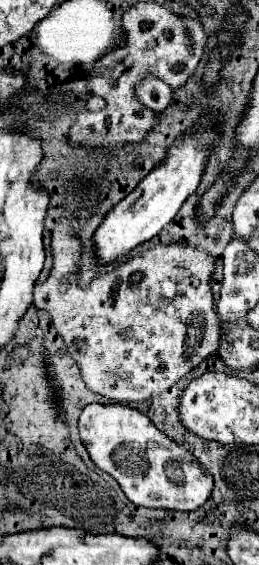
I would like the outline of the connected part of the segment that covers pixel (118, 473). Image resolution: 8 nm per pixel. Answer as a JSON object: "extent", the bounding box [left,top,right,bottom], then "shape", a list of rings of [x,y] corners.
{"extent":[79,404,213,512],"shape":[[[87,404],[79,418],[79,432],[95,466],[111,474],[135,506],[191,512],[213,492],[213,476],[201,468],[199,460],[127,404]]]}

